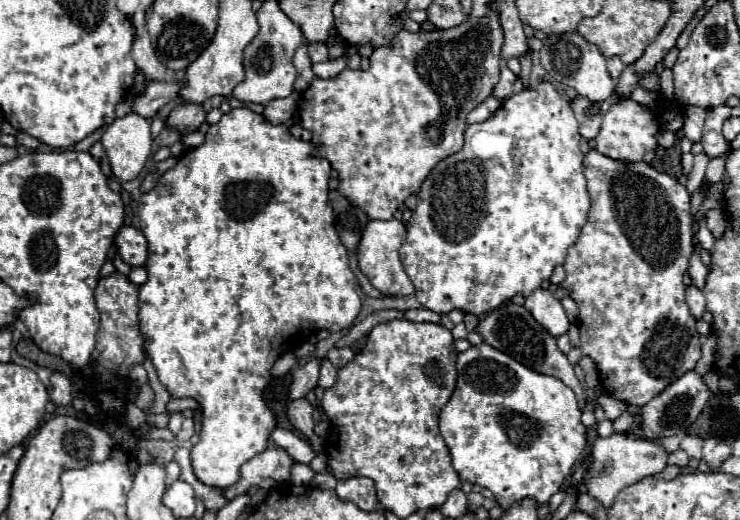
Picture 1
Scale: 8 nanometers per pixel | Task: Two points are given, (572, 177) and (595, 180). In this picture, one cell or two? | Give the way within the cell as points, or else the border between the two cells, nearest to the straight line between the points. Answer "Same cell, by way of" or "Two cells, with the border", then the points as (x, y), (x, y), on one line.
Two cells, with the border (580, 233), (582, 226), (587, 222), (587, 215), (591, 206), (591, 198), (586, 190), (586, 177), (584, 176), (583, 161), (585, 155)

